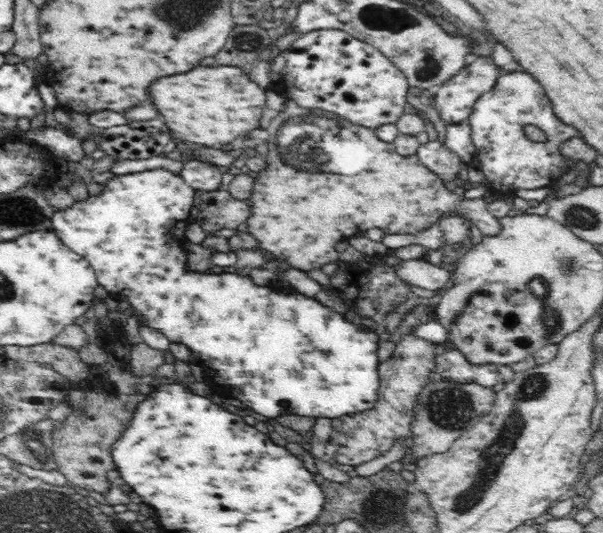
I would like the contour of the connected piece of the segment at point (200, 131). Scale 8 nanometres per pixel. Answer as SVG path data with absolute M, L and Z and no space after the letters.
M196 65L187 73L175 74L171 77L162 77L151 86L153 105L158 109L159 116L169 127L174 137L180 138L185 143L202 144L202 147L213 147L214 144L232 144L232 140L258 126L258 120L266 108L264 90L250 82L249 76L237 66L201 66Z

